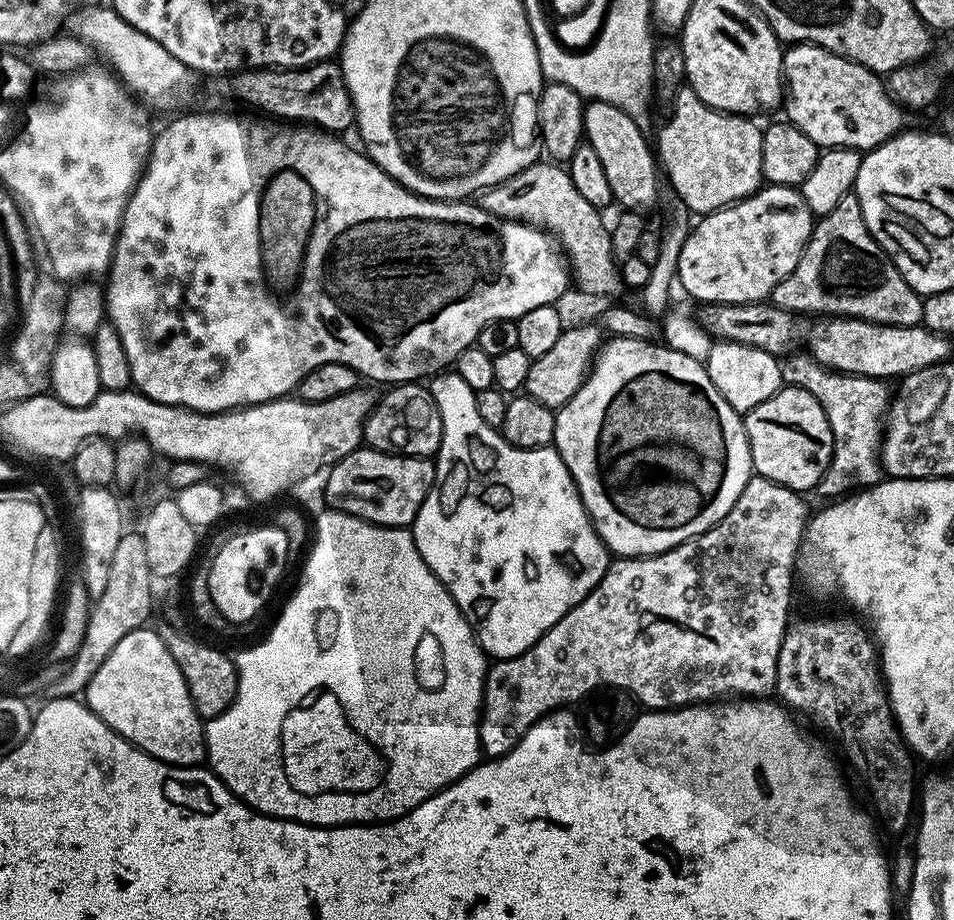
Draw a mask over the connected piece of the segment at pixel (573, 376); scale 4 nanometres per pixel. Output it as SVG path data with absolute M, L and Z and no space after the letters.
M595 323L584 324L564 330L564 333L554 342L554 347L548 353L542 354L532 361L530 374L526 374L523 391L533 396L542 406L558 410L578 394L578 390L587 380L593 363L602 347L602 332Z

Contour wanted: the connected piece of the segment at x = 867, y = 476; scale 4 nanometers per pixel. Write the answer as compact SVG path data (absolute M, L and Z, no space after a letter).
M807 354L795 356L783 369L783 383L814 394L814 398L818 398L818 406L826 410L832 431L832 457L819 482L818 492L832 496L828 498L843 498L880 483L880 445L890 403L889 385L885 381L875 380L873 376L846 376L842 372L833 372Z

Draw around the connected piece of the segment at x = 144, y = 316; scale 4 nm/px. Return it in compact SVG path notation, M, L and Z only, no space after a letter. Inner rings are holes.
M220 112L184 115L188 114L177 115L161 132L159 129L155 133L148 165L144 167L144 174L124 207L120 235L116 238L116 249L112 251L112 266L106 273L107 319L118 330L122 346L126 346L133 385L154 402L189 408L195 412L231 412L234 408L264 404L267 400L278 400L295 393L302 378L306 378L310 370L326 366L326 362L350 366L361 377L381 380L384 386L420 382L445 371L456 361L458 354L462 354L462 350L473 347L486 322L517 321L522 314L526 314L526 310L534 310L534 306L555 304L556 299L570 288L570 269L561 249L547 232L516 220L500 220L482 210L476 202L426 200L423 196L415 196L394 178L387 176L367 154L360 150L355 152L335 135L308 126L277 126L272 122L259 124L256 120L239 120L236 116L223 116ZM280 171L296 171L307 180L316 193L320 207L312 237L304 252L299 281L284 308L280 304L272 304L273 289L266 283L264 275L259 222L264 189Z

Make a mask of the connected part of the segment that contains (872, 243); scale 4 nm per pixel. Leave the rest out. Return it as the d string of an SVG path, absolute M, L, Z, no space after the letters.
M855 191L845 194L838 206L830 214L819 217L813 223L812 237L802 250L794 270L773 290L771 303L787 312L807 314L812 318L829 316L853 316L859 320L869 320L875 324L910 326L922 321L924 301L919 292L913 290L902 278L902 274L892 265L892 259L885 254L882 246L870 234L866 218L862 218L862 202L858 202Z

